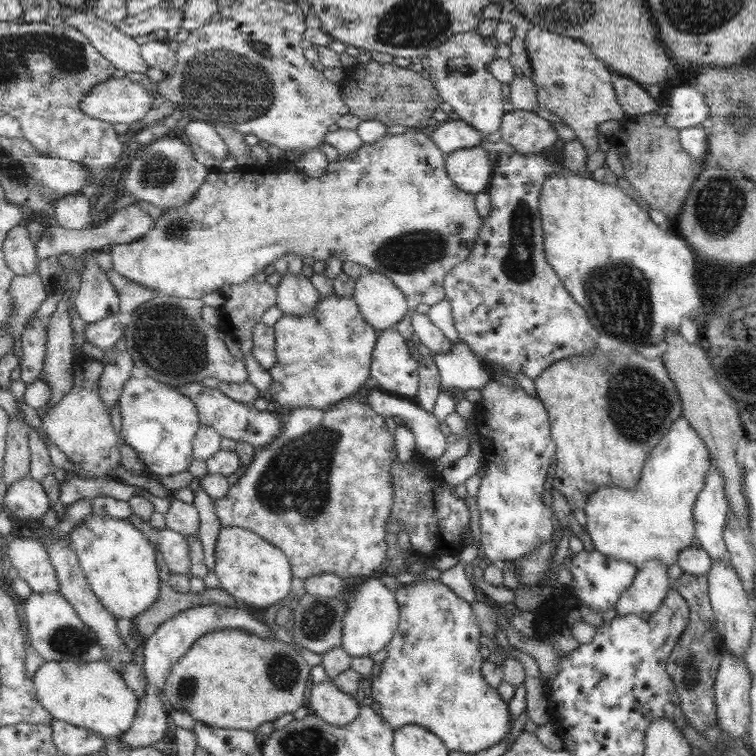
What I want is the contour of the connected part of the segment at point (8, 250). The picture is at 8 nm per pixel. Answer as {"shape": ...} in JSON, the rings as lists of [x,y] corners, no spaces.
{"shape":[[[21,224],[10,230],[4,243],[7,266],[17,276],[40,274],[36,243],[31,240],[27,225]]]}

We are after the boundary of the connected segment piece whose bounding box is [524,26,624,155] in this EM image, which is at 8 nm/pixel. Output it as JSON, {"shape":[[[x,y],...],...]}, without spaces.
{"shape":[[[533,26],[528,30],[524,42],[540,106],[558,116],[576,133],[576,138],[587,149],[587,155],[594,153],[601,141],[595,134],[598,126],[608,120],[619,121],[624,116],[609,82],[609,70],[583,41],[575,37]]]}

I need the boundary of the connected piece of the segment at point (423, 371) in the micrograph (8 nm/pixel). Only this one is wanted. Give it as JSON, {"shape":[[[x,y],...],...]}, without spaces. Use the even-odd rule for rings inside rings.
{"shape":[[[420,356],[419,359],[419,382],[420,389],[415,398],[415,402],[427,412],[434,412],[434,408],[442,391],[442,378],[439,367],[431,357]]]}

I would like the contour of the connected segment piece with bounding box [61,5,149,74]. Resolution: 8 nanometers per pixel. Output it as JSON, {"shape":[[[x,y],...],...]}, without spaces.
{"shape":[[[61,5],[62,22],[75,26],[117,69],[133,73],[149,71],[142,58],[142,45],[123,34],[115,24],[106,22],[91,11],[71,9]]]}

